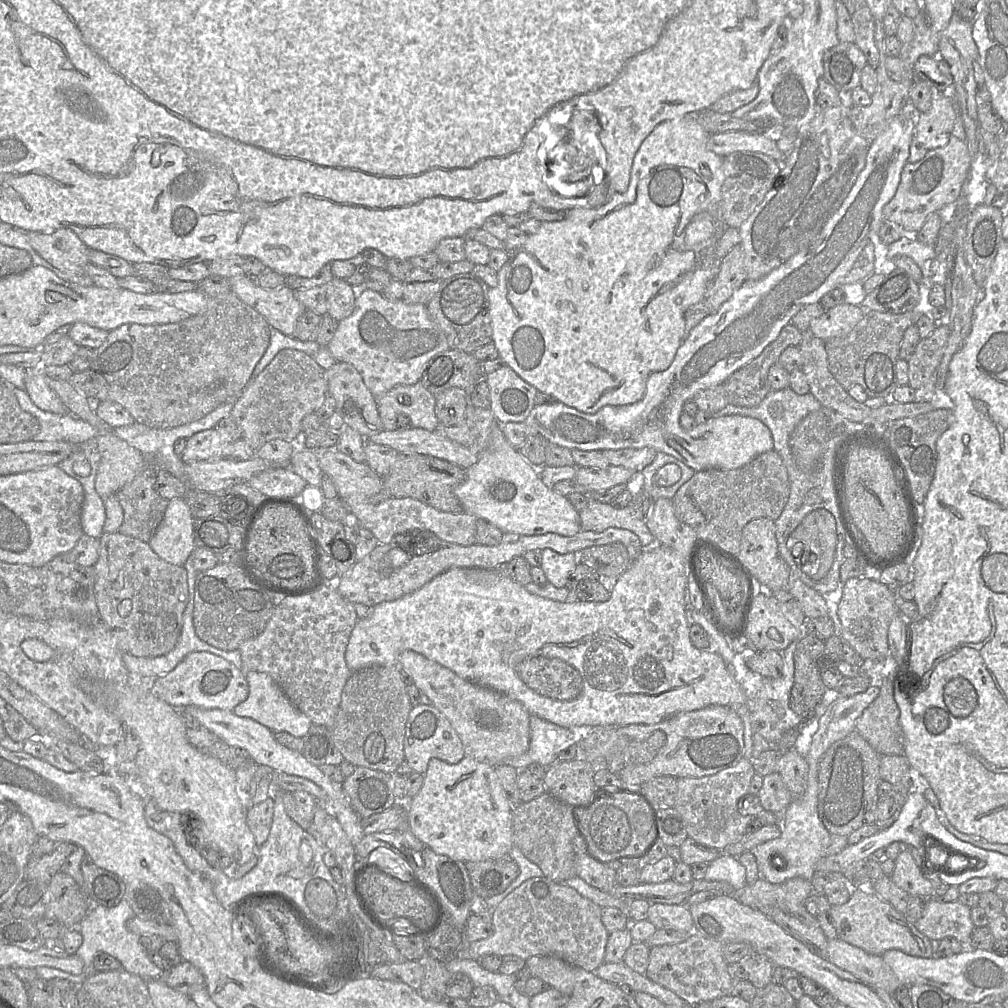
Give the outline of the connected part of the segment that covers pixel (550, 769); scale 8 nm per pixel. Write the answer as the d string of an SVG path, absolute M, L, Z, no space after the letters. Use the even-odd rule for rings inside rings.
M583 759L556 761L546 766L546 792L572 808L590 805L600 790L593 781L594 772Z

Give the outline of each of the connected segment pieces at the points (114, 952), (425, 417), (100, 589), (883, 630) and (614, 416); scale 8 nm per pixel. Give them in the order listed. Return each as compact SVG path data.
M124 897L120 903L114 907L92 906L88 914L77 927L77 930L83 937L83 942L75 955L78 956L84 964L83 973L73 975L56 968L40 966L35 968L37 977L44 980L65 979L73 983L75 987L81 986L85 979L95 972L93 960L101 953L113 956L121 963L123 970L136 974L145 980L155 980L160 977L162 970L149 959L147 951L140 944L140 936L127 929L128 920L135 916L134 911Z
M420 381L413 385L395 386L377 400L377 407L383 429L387 431L398 429L397 417L400 414L409 416L412 426L416 428L435 431L439 425L439 420L435 413L435 396Z
M103 533L100 538L99 557L95 563L94 592L103 622L112 631L119 649L136 657L157 657L174 649L183 625L183 613L188 604L187 572L181 566L161 559L139 539L122 533Z
M850 578L842 585L842 597L837 608L841 623L841 639L864 661L883 661L889 654L889 625L900 615L895 590L875 579L867 578Z
M910 100L904 104L901 111L871 143L865 167L842 205L825 223L821 232L807 247L765 277L759 280L747 279L717 312L701 320L684 339L669 368L649 375L646 392L641 400L630 405L604 406L594 414L583 413L560 401L535 405L525 421L501 424L508 442L519 449L528 436L539 434L547 442L570 450L602 451L649 447L677 458L695 472L712 468L737 469L750 463L760 454L773 450L771 431L758 419L742 415L725 415L712 417L707 422L696 424L693 428L686 430L681 427L679 421L683 406L685 402L692 400L697 392L724 383L736 370L758 357L777 339L781 330L804 306L820 302L829 291L843 285L844 278L852 269L860 253L871 242L872 237L878 235L884 222L883 208L894 197L899 186L903 167L908 162L910 144L915 135L920 114L921 112Z

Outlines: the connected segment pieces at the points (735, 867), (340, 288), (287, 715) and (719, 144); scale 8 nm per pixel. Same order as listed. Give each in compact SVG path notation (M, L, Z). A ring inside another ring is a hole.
M723 852L709 863L704 879L725 882L734 891L742 890L747 885L745 867L736 856Z
M333 278L327 286L327 314L340 321L350 316L354 309L358 290L345 279Z
M249 671L245 673L245 678L249 687L249 695L245 701L233 709L235 715L251 718L272 732L287 732L297 738L303 738L307 734L313 723L291 703L271 676Z
M726 131L710 135L707 142L709 150L721 157L735 152L761 152L777 163L783 163L785 155L779 150L773 135Z

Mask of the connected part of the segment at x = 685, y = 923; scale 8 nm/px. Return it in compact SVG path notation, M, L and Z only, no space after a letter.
M652 903L648 910L648 920L657 929L694 931L692 914L685 904Z

